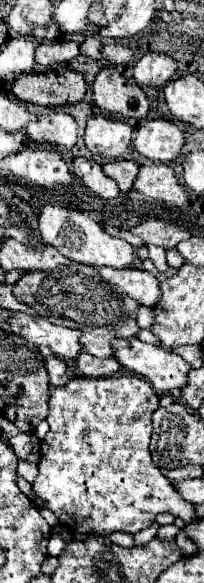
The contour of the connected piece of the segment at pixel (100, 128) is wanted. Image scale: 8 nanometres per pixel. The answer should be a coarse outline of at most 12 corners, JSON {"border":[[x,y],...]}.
{"border":[[109,117],[87,121],[85,145],[101,161],[131,151],[135,127]]}

